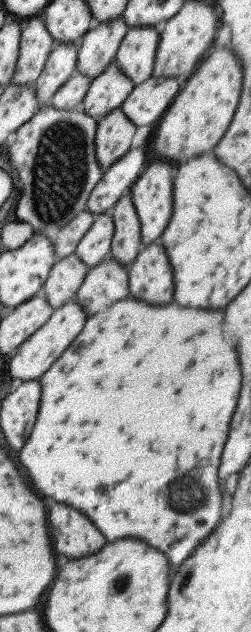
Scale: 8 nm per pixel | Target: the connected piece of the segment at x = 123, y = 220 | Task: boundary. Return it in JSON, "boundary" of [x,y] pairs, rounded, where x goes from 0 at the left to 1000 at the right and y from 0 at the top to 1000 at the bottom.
{"boundary":[[[514,309],[478,310],[434,339],[450,350],[438,399],[478,418],[502,421],[570,392],[554,372],[554,350]]]}

